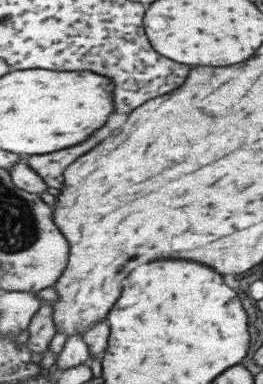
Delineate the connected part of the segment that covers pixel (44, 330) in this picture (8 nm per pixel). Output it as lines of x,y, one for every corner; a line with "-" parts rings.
44,301
37,315
33,317
28,328
30,334
26,343
26,348
33,353
37,352
41,355
49,350
49,344
57,332
57,324
55,324
53,314
53,303

